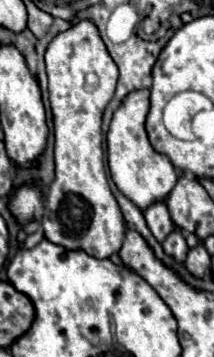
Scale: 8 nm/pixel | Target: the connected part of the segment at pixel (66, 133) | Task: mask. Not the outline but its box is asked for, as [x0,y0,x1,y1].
[40,21,126,259]

